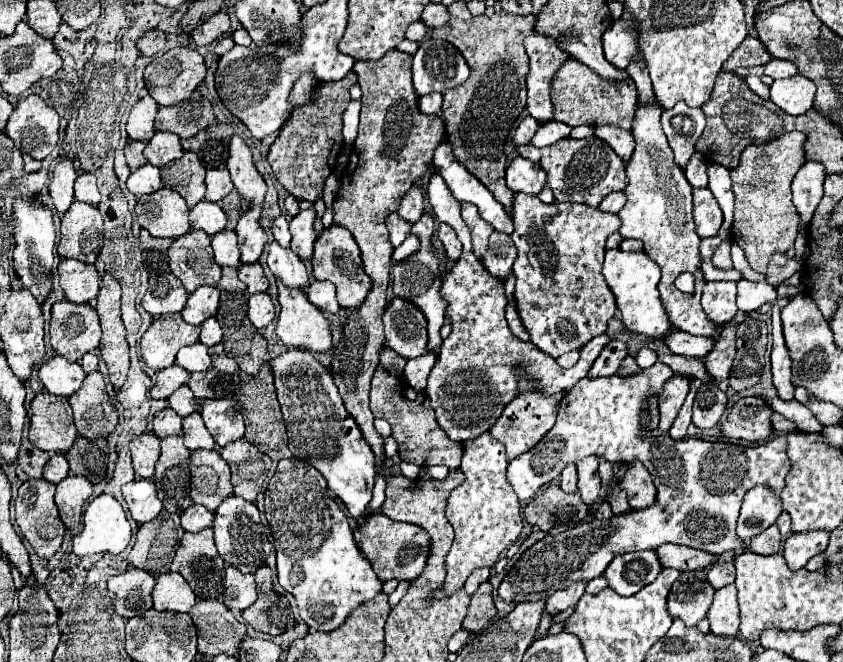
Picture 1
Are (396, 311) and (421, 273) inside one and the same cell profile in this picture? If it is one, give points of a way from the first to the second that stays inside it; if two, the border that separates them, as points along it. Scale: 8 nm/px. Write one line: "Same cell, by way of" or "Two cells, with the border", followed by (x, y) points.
Two cells, with the border (391, 297), (408, 300), (409, 302), (411, 302), (411, 304), (414, 304), (419, 310), (421, 310), (421, 312), (425, 315), (428, 332), (428, 351)

